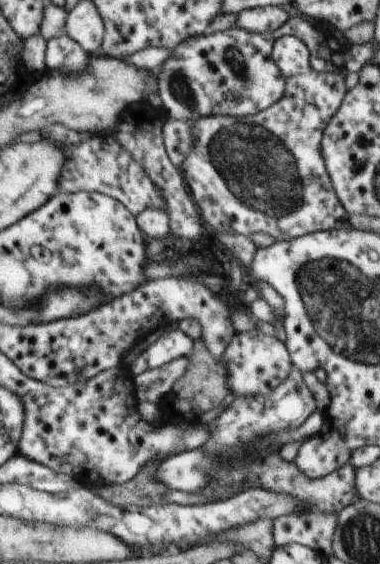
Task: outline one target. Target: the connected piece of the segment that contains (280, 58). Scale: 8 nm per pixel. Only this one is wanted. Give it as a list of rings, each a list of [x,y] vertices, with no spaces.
[[[293,36],[278,37],[273,56],[286,77],[286,93],[281,100],[254,116],[236,118],[211,114],[188,122],[192,144],[179,169],[182,169],[205,225],[215,233],[244,236],[267,233],[279,242],[337,228],[347,215],[332,188],[320,150],[323,130],[346,95],[345,71],[318,72],[312,69],[306,44]]]

